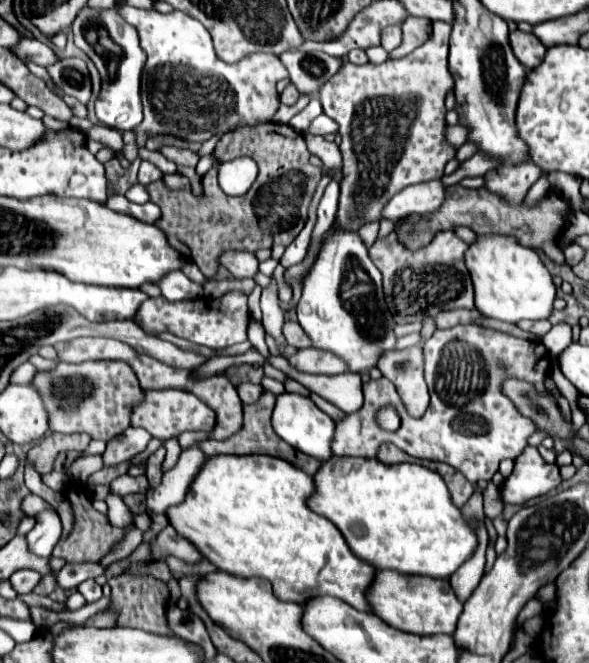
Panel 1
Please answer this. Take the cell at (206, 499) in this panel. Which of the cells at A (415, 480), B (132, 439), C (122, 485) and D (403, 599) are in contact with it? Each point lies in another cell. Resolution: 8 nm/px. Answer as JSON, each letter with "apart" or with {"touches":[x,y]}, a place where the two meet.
{"A":{"touches":[337,528]},"B":"apart","C":"apart","D":{"touches":[366,590]}}

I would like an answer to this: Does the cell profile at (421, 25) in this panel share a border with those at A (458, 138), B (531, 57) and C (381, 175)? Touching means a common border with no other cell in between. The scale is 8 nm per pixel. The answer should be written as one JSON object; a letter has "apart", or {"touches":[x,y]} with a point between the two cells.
{"A":"apart","B":"apart","C":{"touches":[414,48]}}

